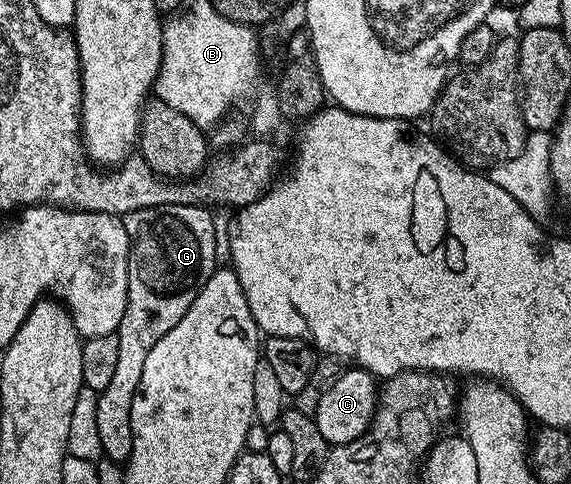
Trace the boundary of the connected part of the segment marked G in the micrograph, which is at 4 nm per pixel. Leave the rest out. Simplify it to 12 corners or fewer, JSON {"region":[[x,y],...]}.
{"region":[[205,207],[122,216],[131,242],[117,370],[98,392],[104,456],[129,457],[149,351],[217,270]]}

